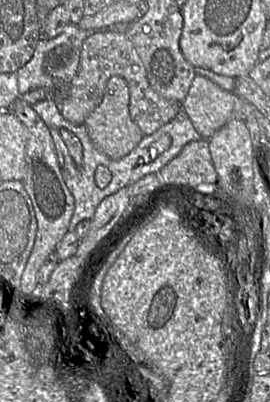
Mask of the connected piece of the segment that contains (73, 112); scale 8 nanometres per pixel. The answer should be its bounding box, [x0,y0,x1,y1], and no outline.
[52,31,181,135]

